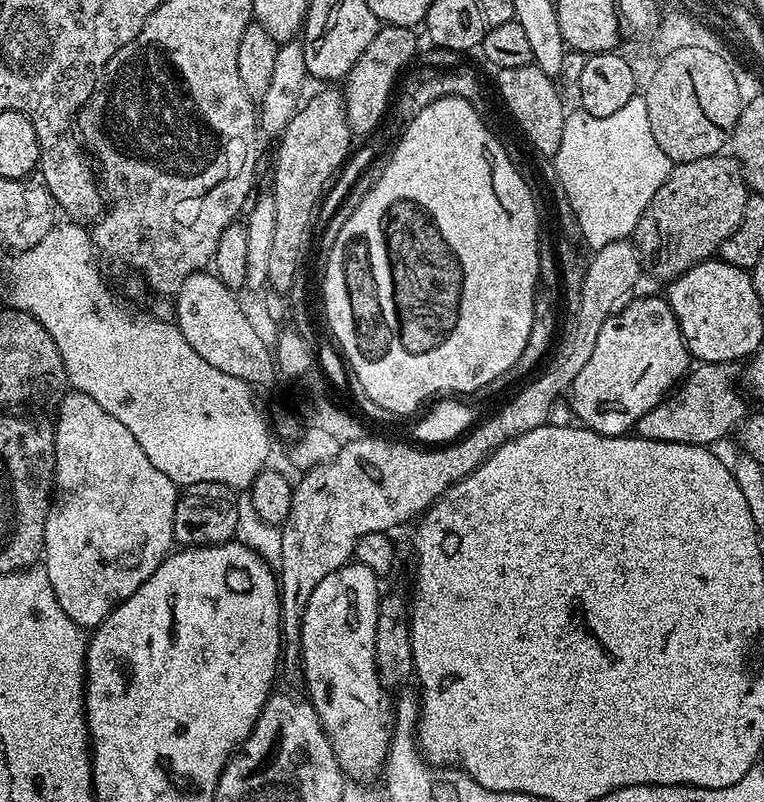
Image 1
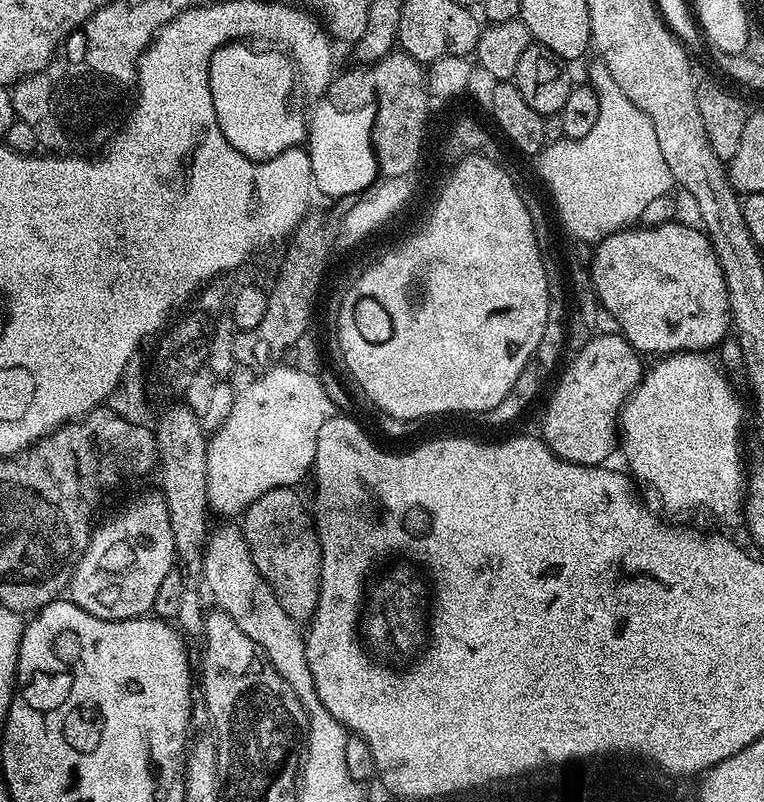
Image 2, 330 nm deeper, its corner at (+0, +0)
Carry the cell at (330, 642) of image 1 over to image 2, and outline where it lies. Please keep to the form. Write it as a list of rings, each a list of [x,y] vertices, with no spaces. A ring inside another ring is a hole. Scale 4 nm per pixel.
[[[272,488],[242,513],[244,541],[252,551],[252,561],[272,588],[282,610],[297,622],[311,621],[320,597],[320,538],[313,517],[295,496],[292,488]]]

